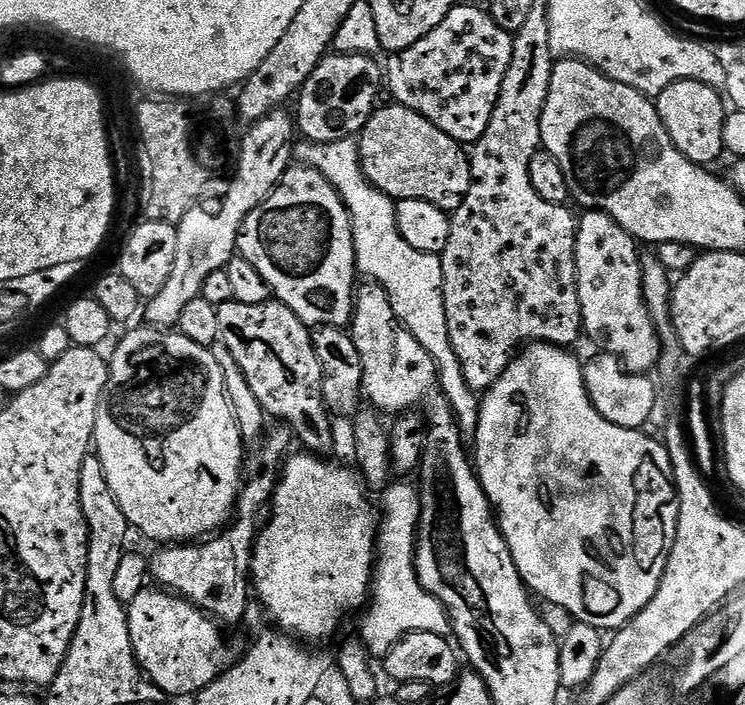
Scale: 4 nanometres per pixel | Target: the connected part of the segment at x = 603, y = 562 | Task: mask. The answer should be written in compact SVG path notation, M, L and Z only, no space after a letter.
M541 342L521 348L509 359L498 382L494 382L494 386L483 393L480 402L480 417L474 437L474 467L476 475L480 477L480 485L483 486L498 517L500 532L514 558L514 566L518 566L518 574L527 584L529 593L537 597L540 595L542 599L557 604L562 611L572 615L573 621L601 630L615 630L630 623L654 598L674 546L680 501L676 494L676 479L667 447L661 441L659 444L654 437L647 436L647 431L623 428L606 422L606 418L602 418L602 414L598 414L598 410L594 410L590 402L590 394L584 385L581 361L576 361L570 353L568 348Z

